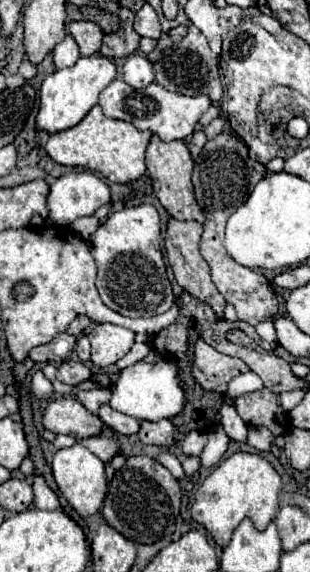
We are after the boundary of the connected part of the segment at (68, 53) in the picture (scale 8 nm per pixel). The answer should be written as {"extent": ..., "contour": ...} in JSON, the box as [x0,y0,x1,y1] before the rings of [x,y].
{"extent":[52,34,80,68],"contour":[[[66,34],[66,36],[64,36],[64,40],[62,40],[62,42],[58,42],[58,44],[54,46],[52,54],[54,54],[54,66],[56,66],[56,68],[74,66],[74,64],[76,64],[76,60],[80,58],[78,44],[76,44],[76,40],[74,40],[70,34]]]}

